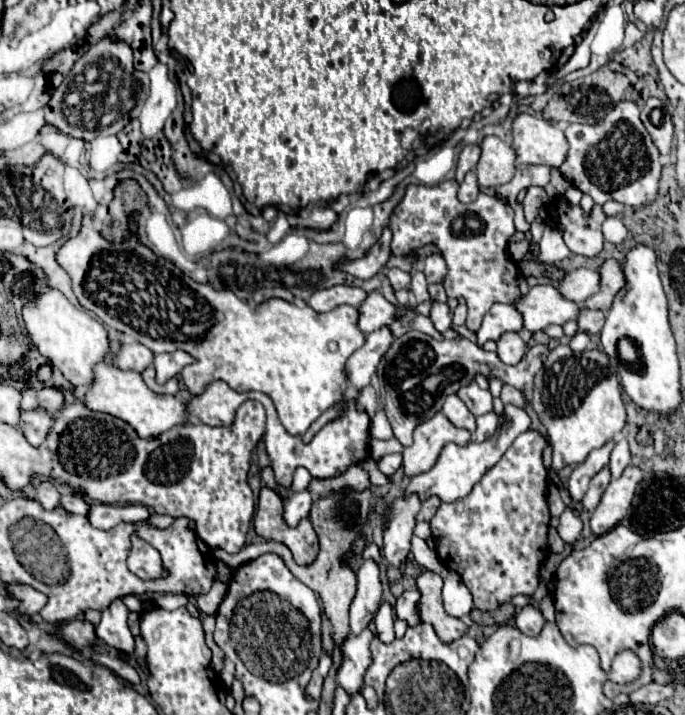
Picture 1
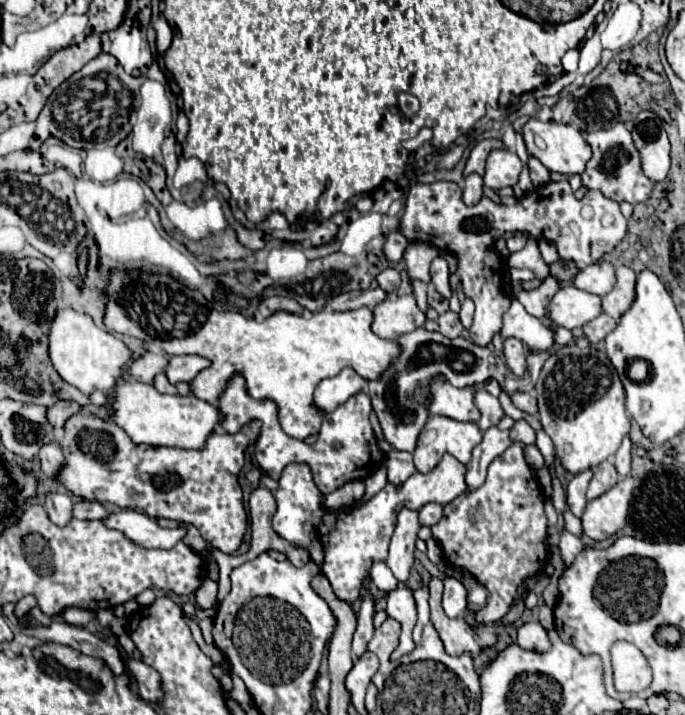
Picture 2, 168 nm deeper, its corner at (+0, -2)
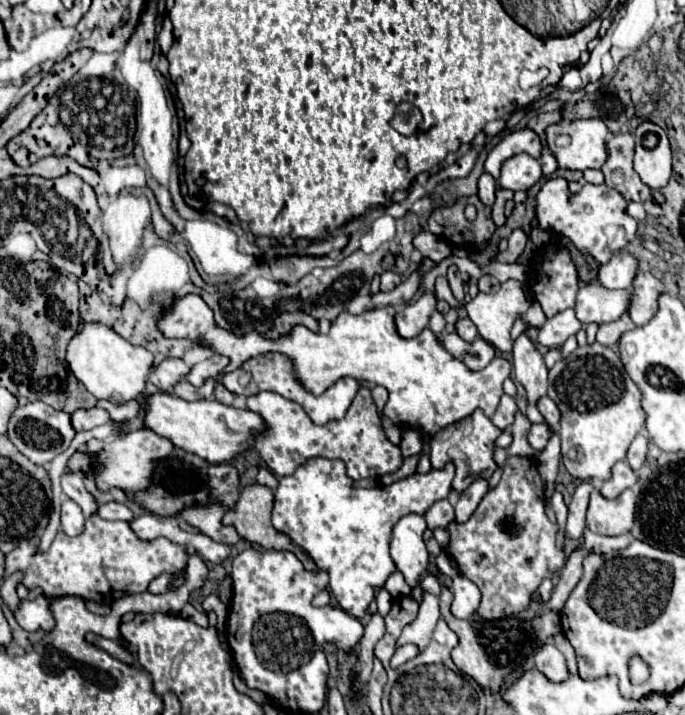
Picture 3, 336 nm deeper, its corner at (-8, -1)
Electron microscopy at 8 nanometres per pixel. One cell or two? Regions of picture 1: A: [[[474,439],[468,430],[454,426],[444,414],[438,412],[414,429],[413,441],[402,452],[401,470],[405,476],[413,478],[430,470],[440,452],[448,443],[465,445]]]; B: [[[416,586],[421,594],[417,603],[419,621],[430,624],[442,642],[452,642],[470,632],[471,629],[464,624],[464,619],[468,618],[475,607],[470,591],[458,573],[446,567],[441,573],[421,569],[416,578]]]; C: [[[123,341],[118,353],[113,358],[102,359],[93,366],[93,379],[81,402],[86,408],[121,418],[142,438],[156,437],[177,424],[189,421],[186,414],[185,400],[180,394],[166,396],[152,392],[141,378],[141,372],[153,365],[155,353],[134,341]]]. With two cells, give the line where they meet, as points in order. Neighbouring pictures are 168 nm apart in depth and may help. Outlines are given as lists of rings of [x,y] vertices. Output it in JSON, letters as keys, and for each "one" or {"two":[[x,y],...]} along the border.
{"A":"one","B":{"two":[[440,573],[439,576],[442,579],[440,594],[443,609],[453,617],[463,619]]},"C":{"two":[[112,358],[112,362],[122,369],[130,369],[140,373]]}}

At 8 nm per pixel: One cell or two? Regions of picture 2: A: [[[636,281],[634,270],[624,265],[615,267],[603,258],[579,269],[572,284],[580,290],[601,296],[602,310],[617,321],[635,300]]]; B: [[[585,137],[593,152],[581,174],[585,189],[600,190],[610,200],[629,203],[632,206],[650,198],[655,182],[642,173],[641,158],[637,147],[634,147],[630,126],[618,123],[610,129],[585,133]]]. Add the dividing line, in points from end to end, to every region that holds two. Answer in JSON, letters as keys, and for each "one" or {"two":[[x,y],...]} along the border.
{"A":{"two":[[615,267],[616,280],[614,285],[610,291],[601,297]]},"B":"one"}

